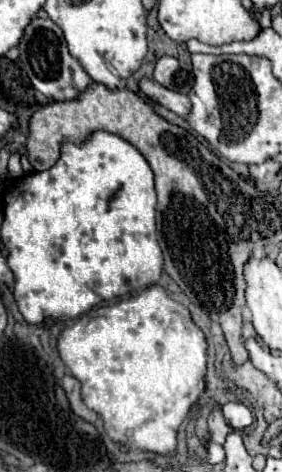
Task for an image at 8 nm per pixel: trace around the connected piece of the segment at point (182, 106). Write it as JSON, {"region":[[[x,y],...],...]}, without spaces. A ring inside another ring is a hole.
{"region":[[[142,79],[142,81],[140,81],[140,89],[142,89],[148,97],[152,97],[154,101],[158,101],[160,105],[168,107],[170,111],[174,111],[176,115],[186,117],[186,115],[190,113],[190,99],[188,99],[186,95],[182,95],[182,93],[170,91],[170,89],[166,89],[166,87],[162,87],[162,85],[150,81],[150,79]]]}

